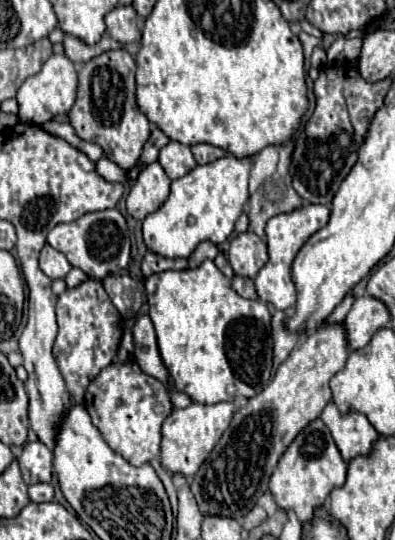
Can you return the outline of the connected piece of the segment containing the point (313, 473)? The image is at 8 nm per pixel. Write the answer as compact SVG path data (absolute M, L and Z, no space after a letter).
M315 419L295 437L295 441L279 459L269 483L269 491L279 509L293 511L301 523L309 523L313 519L313 511L327 501L329 493L345 483L345 475L347 463L341 459L331 431L325 427L321 419Z

